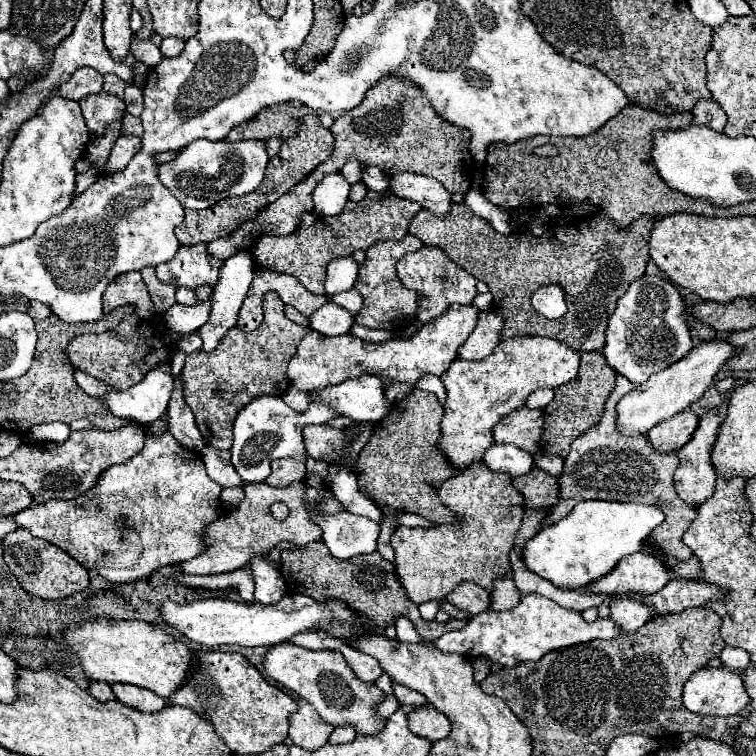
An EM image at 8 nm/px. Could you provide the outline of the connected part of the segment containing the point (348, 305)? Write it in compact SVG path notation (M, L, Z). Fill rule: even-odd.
M352 287L352 289L348 289L348 291L344 291L344 293L340 293L340 295L336 295L336 297L332 297L332 301L336 303L336 305L340 305L340 307L344 307L344 309L348 309L350 313L358 313L360 311L360 307L364 305L364 299L362 299L362 295L360 293L356 293L356 289Z

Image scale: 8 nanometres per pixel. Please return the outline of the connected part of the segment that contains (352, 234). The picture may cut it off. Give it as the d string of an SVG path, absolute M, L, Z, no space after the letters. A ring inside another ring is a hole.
M368 191L364 201L360 203L348 201L344 211L338 213L336 217L318 217L314 225L306 229L296 229L286 237L262 235L254 243L252 255L264 269L294 275L310 293L324 295L324 277L330 261L348 257L358 249L368 249L376 241L402 239L408 233L408 225L412 217L420 209L422 209L420 205L396 197L392 191L382 191L382 193Z

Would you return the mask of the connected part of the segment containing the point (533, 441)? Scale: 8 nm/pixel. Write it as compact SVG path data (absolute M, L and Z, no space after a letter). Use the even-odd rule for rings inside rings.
M522 407L522 409L506 415L494 427L494 441L512 443L528 453L536 453L538 445L540 445L542 425L544 425L542 411L532 411L528 407Z

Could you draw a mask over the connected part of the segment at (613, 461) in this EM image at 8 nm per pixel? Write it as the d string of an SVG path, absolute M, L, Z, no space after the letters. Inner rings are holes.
M616 375L616 385L612 395L606 401L604 415L596 427L580 435L564 459L564 470L560 476L560 499L558 503L548 511L544 525L558 523L564 519L576 503L586 499L608 499L608 501L632 501L632 503L646 503L646 505L660 505L666 519L664 523L650 533L648 541L658 545L668 557L676 559L688 559L692 551L684 545L682 535L690 527L692 519L696 517L696 509L690 505L684 505L684 501L678 497L674 489L674 471L678 465L676 453L660 455L648 445L646 437L620 437L616 433L616 403L632 391L634 385L624 377Z

